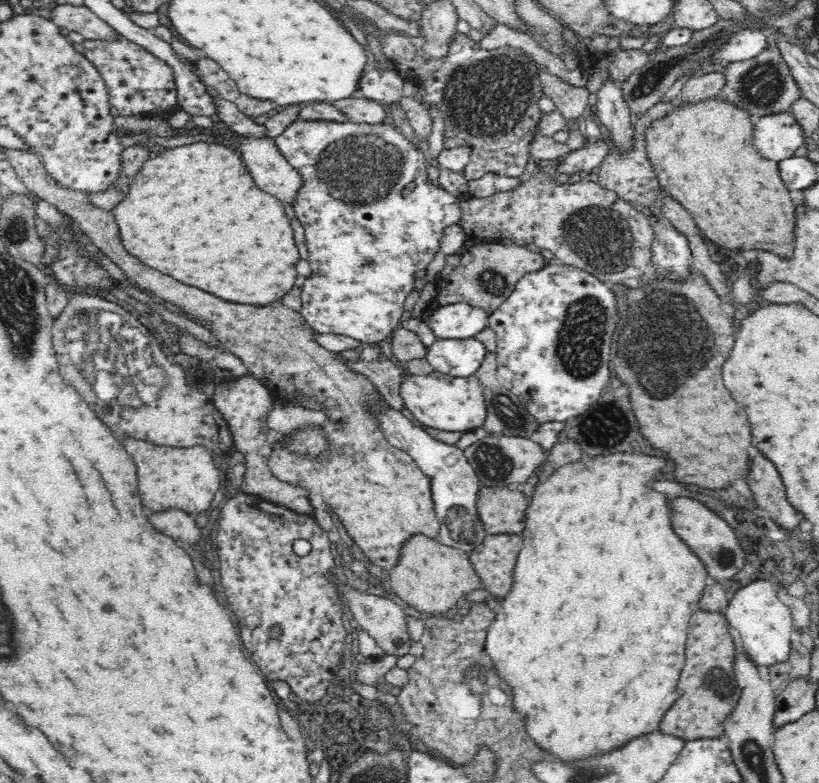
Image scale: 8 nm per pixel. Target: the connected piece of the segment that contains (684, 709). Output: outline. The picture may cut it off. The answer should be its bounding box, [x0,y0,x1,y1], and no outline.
[660,688,742,741]

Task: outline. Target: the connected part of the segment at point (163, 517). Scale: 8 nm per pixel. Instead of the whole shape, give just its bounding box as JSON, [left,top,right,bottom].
[150,509,203,544]

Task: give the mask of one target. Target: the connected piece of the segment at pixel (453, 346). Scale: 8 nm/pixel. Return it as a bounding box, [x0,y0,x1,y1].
[427,337,486,377]

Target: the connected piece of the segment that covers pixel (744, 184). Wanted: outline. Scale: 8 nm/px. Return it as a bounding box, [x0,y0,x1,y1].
[646,98,796,258]

